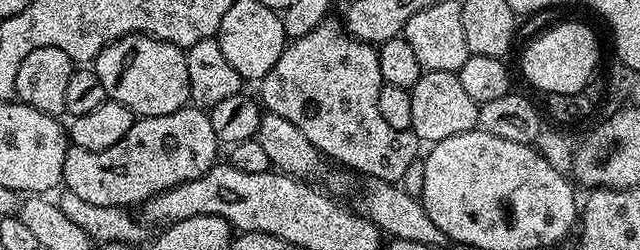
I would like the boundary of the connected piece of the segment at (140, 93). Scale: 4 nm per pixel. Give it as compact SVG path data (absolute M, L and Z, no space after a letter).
M134 33L122 35L112 40L115 49L139 47L129 53L129 65L123 71L123 81L115 89L115 101L127 105L137 117L163 117L163 113L175 113L189 102L189 78L185 51L169 43L166 39L157 39L153 35Z

